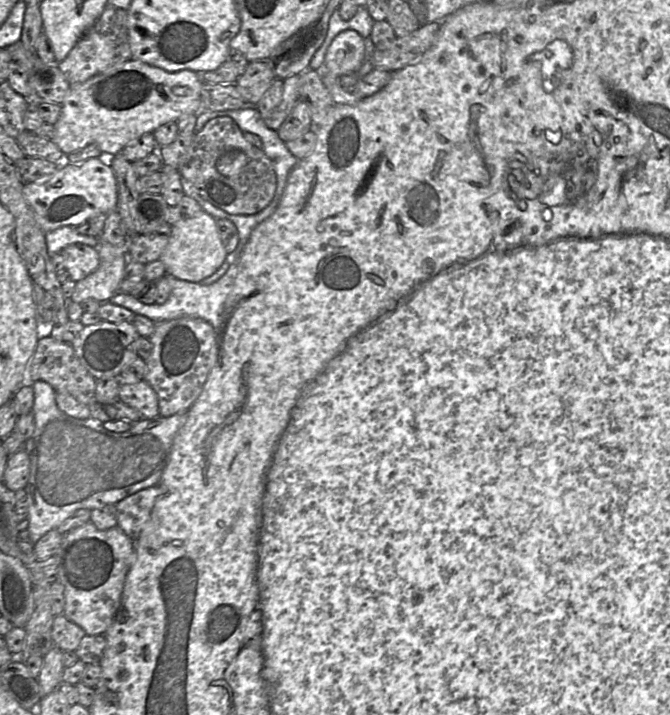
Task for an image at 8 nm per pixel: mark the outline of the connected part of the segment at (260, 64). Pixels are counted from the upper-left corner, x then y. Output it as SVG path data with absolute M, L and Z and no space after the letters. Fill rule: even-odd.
M258 60L249 62L236 85L248 102L257 104L275 79L270 63L267 60Z

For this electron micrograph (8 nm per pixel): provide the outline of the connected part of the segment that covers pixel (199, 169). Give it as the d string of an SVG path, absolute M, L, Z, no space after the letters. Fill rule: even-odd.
M228 116L209 120L194 135L189 151L182 159L178 171L195 187L196 192L213 206L231 215L253 215L265 209L276 191L276 173L271 160L262 149L248 142L244 132ZM239 150L248 157L248 163L236 176L226 177L216 169L217 160L226 152Z

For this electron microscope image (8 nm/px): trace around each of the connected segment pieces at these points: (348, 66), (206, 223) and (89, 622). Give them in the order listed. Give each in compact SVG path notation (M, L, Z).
M354 30L340 32L330 44L324 66L334 76L356 72L365 59L365 40Z
M205 211L196 217L184 217L172 225L169 243L160 260L164 263L166 274L188 282L200 282L211 276L227 259L220 240L216 219Z
M88 521L64 535L58 556L60 564L57 581L64 586L63 615L81 627L85 635L105 635L120 608L126 576L135 561L135 541L118 526L108 530L99 530L92 522Z

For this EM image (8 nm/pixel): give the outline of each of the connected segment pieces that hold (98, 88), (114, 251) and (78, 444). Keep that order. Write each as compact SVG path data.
M130 59L97 74L85 82L70 85L67 97L62 103L61 115L54 126L52 141L65 154L69 155L89 145L96 145L103 155L120 154L130 142L146 133L154 133L160 126L177 121L189 114L200 114L201 75L191 70L167 72L140 60Z
M99 241L97 250L100 257L99 267L83 280L76 283L70 301L82 303L94 299L108 302L117 292L128 261L125 248Z
M38 380L31 387L34 392L33 449L30 454L29 480L24 489L29 521L27 529L33 544L50 530L57 529L79 509L93 510L105 505L115 505L125 497L160 482L162 474L147 473L146 470L134 468L151 460L150 456L145 455L153 455L156 462L168 463L171 452L169 449L172 449L174 438L185 423L187 411L169 417L141 419L132 423L131 428L125 432L112 432L104 427L105 422L91 416L87 419L76 419L62 412L55 400L56 391L47 382Z

